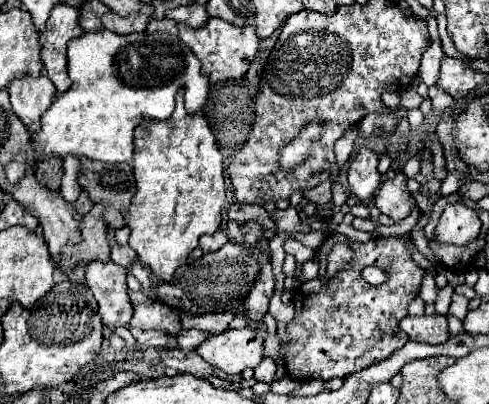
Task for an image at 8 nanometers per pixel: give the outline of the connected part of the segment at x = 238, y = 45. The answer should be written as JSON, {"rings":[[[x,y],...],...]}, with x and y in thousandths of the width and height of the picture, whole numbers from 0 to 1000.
{"rings":[[[427,45],[423,59],[411,69],[387,69],[387,64],[366,59],[366,94],[407,144],[411,178],[415,188],[427,193],[431,208],[493,193],[509,173],[509,158],[530,119],[530,94],[521,89],[517,64],[481,64],[452,45]]]}

